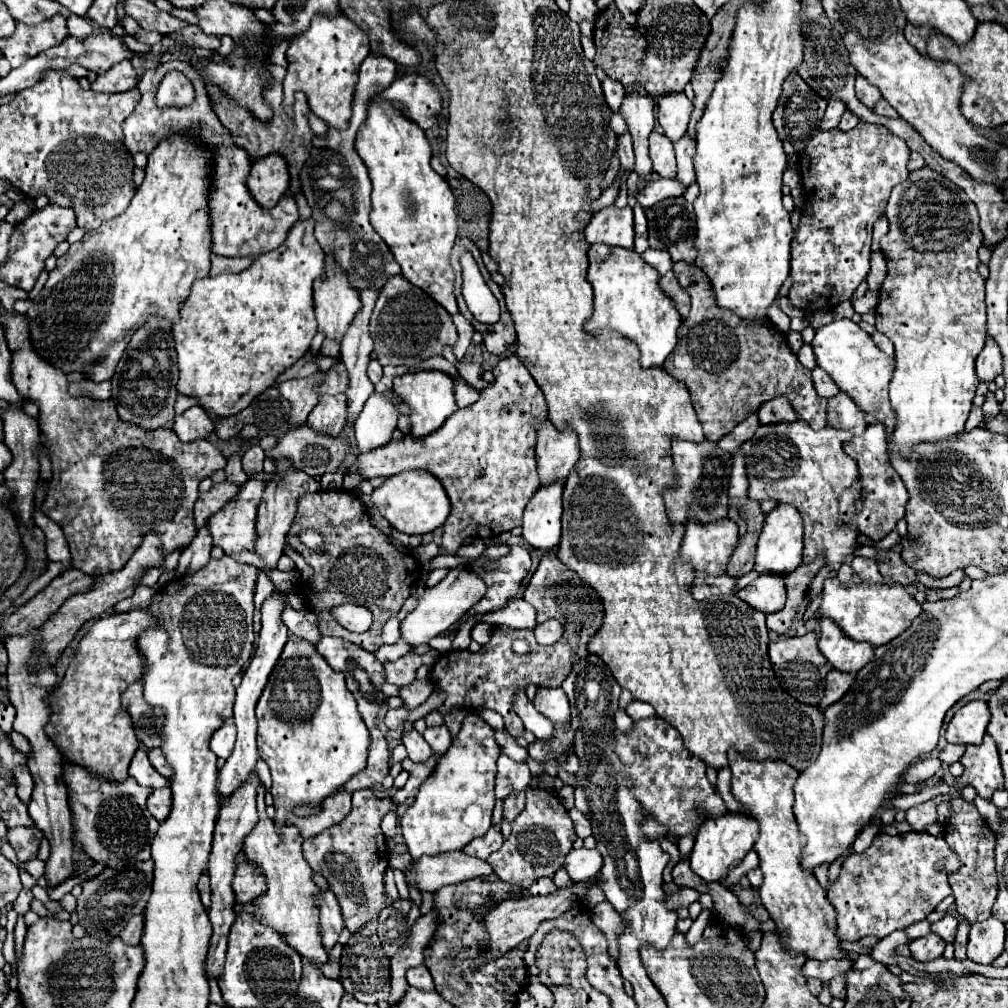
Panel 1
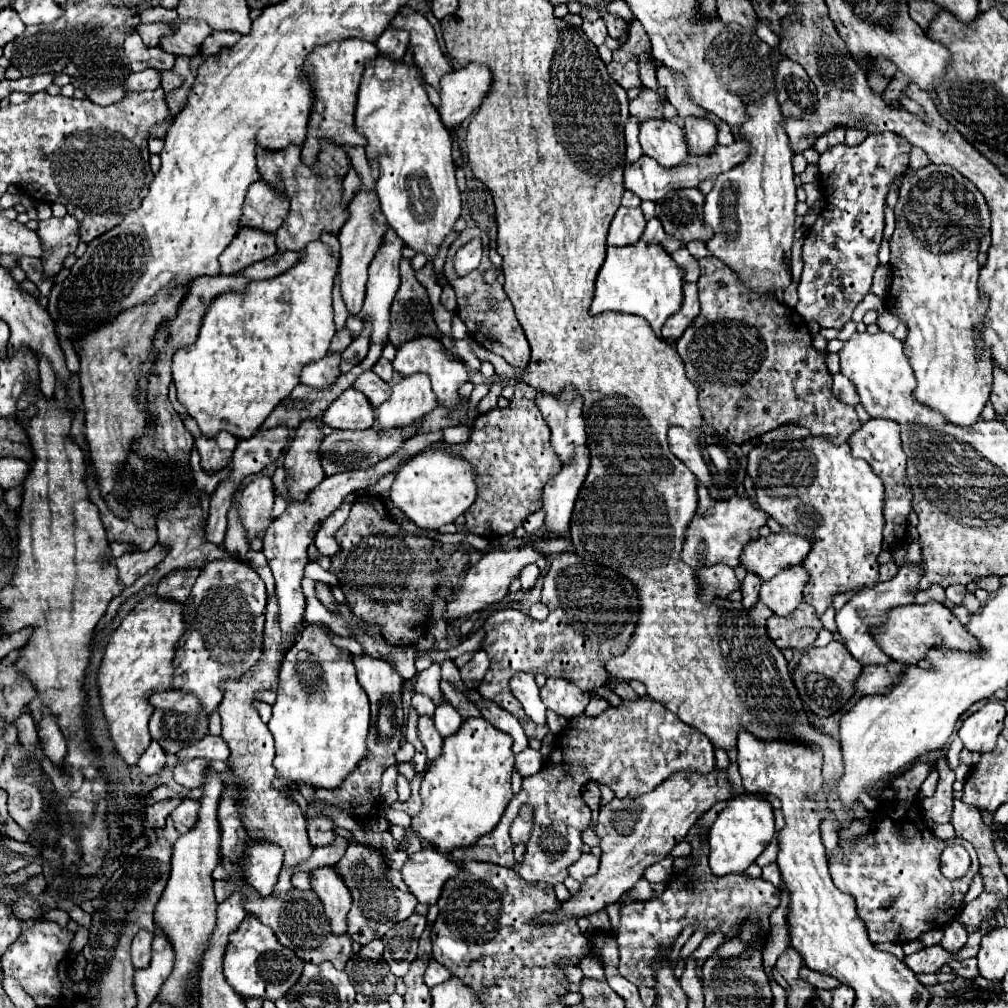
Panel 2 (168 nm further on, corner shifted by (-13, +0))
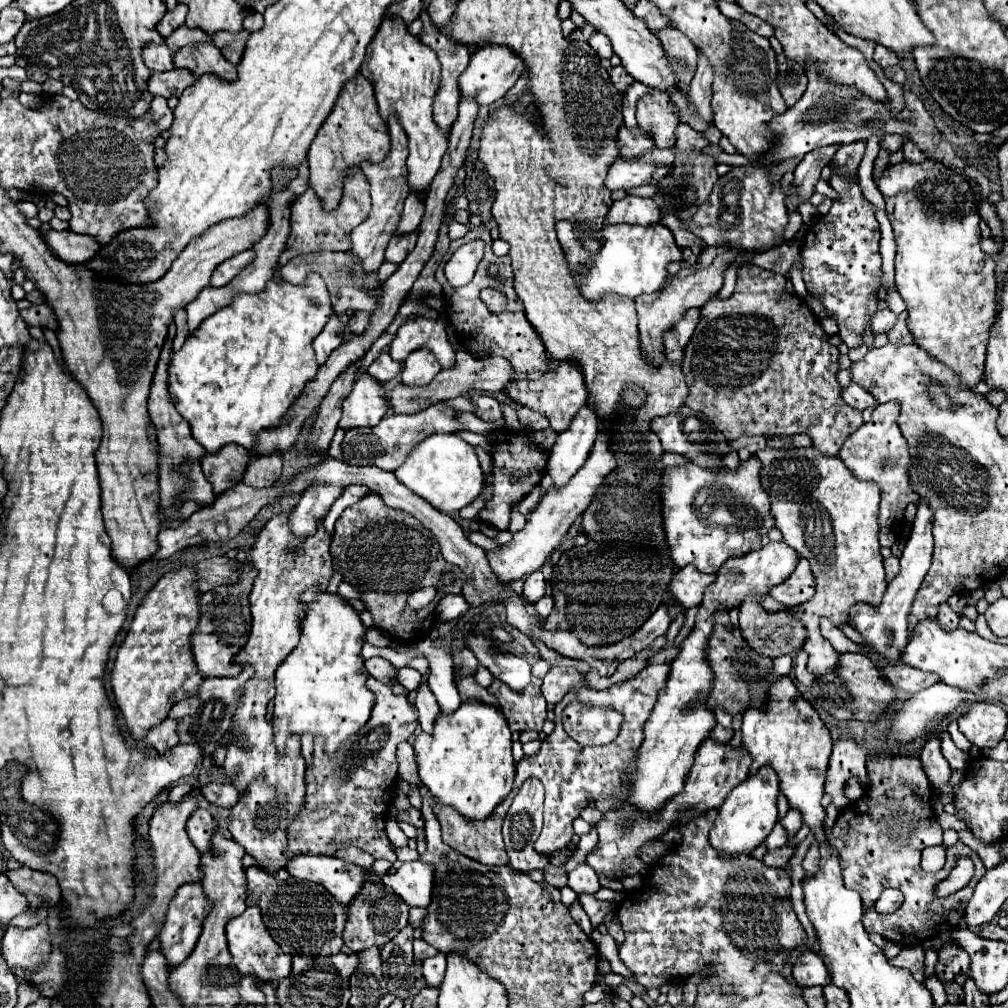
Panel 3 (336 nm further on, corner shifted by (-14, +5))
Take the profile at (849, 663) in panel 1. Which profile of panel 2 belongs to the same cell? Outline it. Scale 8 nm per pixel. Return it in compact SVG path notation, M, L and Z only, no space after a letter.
M923 560L919 564L903 564L899 568L899 574L889 580L889 582L879 582L875 588L863 588L861 592L857 592L835 616L837 620L837 628L839 634L847 646L847 650L853 654L853 658L857 658L863 666L867 664L887 664L891 658L877 646L875 638L871 636L869 630L873 630L875 626L883 626L883 622L889 616L889 610L897 608L897 606L907 606L915 602L915 594L919 590L919 580L923 576Z

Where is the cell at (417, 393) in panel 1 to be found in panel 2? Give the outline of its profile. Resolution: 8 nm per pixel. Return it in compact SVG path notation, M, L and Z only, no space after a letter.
M419 336L415 340L409 340L409 342L401 344L397 348L397 356L395 356L395 360L391 364L393 364L395 372L399 372L401 376L409 376L409 374L415 374L415 372L425 372L433 382L433 392L437 394L439 404L445 406L445 408L459 406L459 394L457 392L459 392L459 386L469 380L469 374L465 370L465 364L459 362L459 360L453 360L445 352L445 348L441 346L441 342L437 338Z

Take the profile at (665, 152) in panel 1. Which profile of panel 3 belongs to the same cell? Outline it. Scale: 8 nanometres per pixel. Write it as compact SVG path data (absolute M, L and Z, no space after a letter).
M650 89L636 105L638 127L646 131L658 149L668 149L676 145L676 127L678 117L672 113L668 95L660 89Z

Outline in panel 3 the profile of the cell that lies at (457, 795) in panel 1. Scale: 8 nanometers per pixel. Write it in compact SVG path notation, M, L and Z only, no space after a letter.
M466 701L454 713L438 715L438 721L434 723L434 731L430 735L428 733L416 735L414 751L416 751L418 775L422 783L432 791L432 795L442 805L456 809L466 821L482 821L490 817L494 807L498 807L512 789L512 781L516 773L512 759L512 737L510 737L508 721L492 705Z

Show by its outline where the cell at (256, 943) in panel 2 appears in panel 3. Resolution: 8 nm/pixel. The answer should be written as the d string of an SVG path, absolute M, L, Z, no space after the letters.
M246 907L246 911L240 917L234 917L228 925L226 925L226 937L228 937L228 949L232 955L232 965L236 967L236 971L240 975L250 975L256 981L282 981L290 975L292 969L292 957L290 953L284 953L280 949L278 943L274 943L274 939L270 937L260 909L254 907Z

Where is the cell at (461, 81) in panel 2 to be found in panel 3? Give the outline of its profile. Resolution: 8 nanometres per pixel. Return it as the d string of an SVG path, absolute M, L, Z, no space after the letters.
M488 45L488 47L476 49L470 55L470 63L466 71L458 77L460 95L474 99L478 105L492 105L494 101L502 99L508 93L508 89L516 83L522 71L524 71L524 63L518 59L518 55L510 53L510 49L504 45Z

